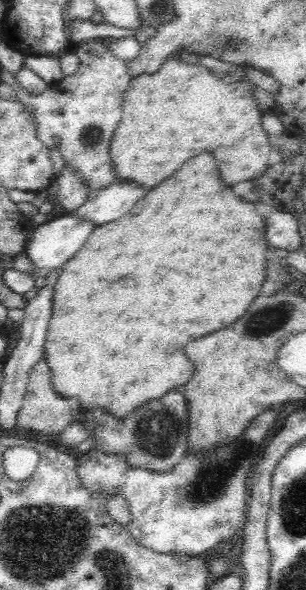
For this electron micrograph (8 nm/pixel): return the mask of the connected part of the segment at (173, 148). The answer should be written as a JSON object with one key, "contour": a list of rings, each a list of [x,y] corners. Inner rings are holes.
{"contour":[[[179,56],[168,59],[154,74],[133,78],[124,93],[122,118],[110,147],[117,180],[131,180],[152,188],[202,152],[214,152],[222,182],[228,186],[260,176],[269,167],[271,145],[261,124],[262,113],[257,109],[258,102],[253,93],[255,87],[249,80],[222,82],[211,69],[199,63],[188,64]]]}

